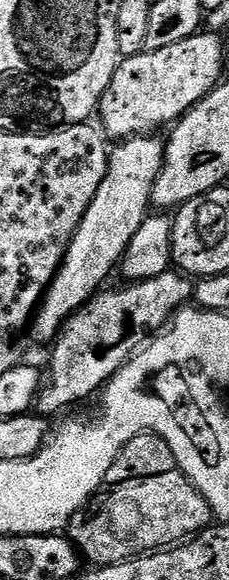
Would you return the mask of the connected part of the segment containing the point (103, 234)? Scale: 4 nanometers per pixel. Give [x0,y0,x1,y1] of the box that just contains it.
[32,136,165,344]

